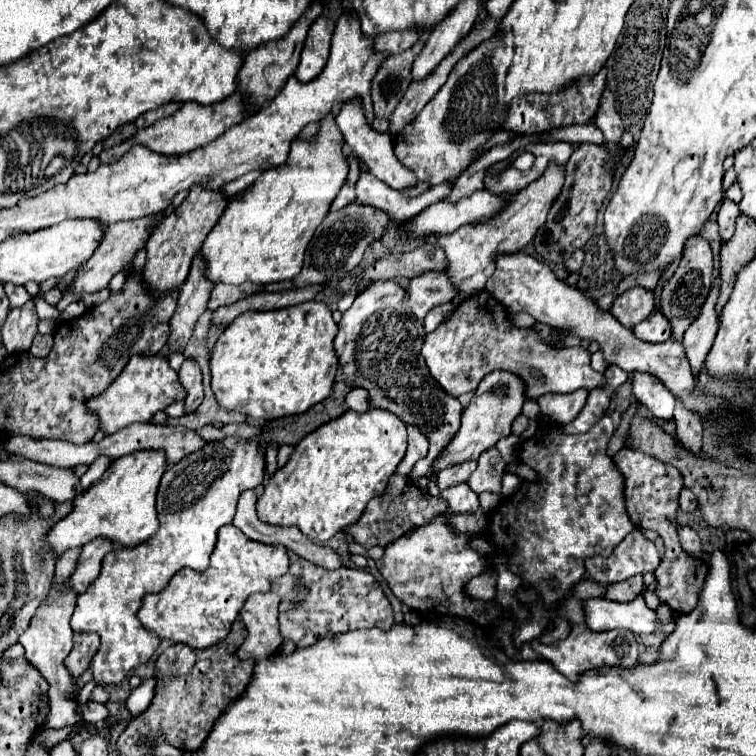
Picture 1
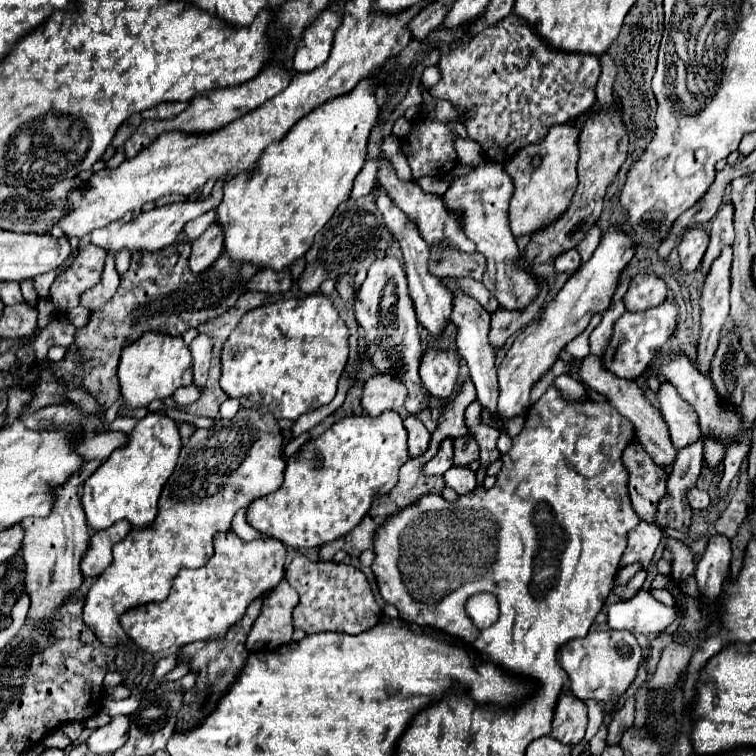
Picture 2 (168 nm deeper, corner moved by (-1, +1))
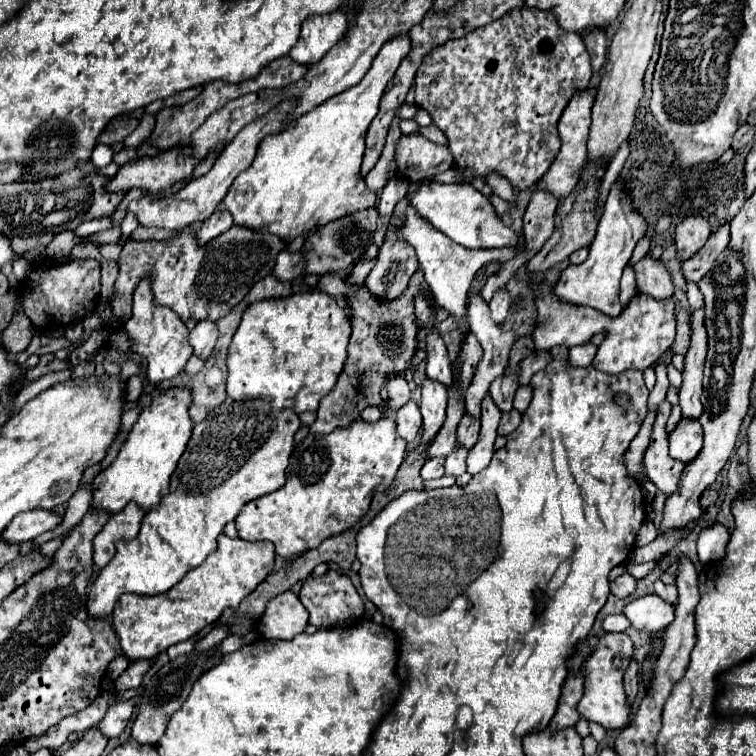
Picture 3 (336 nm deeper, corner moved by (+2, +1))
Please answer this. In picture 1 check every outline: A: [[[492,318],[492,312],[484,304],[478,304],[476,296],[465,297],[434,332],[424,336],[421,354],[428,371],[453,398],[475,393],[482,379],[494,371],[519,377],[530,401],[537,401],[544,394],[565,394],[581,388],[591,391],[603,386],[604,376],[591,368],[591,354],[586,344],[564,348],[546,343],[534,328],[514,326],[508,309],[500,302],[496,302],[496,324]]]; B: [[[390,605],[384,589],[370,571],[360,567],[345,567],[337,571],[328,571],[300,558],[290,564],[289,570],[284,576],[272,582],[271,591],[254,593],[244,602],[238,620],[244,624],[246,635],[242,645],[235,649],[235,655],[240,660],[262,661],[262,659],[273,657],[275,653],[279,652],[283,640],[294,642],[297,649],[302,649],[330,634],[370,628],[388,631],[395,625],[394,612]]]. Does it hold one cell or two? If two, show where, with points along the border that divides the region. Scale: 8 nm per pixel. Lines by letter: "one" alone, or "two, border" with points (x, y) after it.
A: one
B: two, border (271, 591), (279, 599), (278, 631), (283, 639)

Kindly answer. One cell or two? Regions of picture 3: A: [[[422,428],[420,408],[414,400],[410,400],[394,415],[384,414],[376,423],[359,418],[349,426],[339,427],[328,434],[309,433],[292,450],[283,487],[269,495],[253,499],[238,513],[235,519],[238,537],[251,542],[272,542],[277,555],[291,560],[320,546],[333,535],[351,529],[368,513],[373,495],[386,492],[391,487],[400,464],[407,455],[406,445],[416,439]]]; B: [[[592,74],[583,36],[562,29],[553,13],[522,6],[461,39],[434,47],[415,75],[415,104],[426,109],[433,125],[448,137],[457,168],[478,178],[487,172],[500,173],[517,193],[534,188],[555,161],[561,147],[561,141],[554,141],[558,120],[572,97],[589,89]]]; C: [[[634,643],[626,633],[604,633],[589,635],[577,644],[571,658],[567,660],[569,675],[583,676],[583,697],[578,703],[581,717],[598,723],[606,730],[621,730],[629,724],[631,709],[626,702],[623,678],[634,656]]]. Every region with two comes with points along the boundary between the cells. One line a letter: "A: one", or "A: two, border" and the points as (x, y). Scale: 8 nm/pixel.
A: two, border (394, 415), (397, 434), (407, 443)
B: one
C: one

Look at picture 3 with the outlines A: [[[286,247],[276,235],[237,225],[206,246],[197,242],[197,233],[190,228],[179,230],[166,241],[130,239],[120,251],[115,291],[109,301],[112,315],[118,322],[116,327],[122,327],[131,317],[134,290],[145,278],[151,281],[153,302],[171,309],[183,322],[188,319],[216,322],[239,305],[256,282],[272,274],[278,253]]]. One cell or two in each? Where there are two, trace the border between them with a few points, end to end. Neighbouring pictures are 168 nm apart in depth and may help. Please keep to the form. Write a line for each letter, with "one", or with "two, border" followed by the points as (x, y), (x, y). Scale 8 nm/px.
A: one

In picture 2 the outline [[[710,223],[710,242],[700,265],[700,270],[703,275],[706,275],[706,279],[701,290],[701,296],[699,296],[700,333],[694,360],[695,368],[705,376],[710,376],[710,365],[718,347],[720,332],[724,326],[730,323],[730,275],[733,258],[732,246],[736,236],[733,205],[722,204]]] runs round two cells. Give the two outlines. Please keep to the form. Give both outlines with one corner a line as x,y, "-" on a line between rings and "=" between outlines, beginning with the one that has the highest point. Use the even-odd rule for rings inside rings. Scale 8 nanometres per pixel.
722,204
710,223
710,242
700,265
703,275
709,273
713,261
721,255
723,248
733,246
736,236
733,205
=
726,246
722,249
721,255
713,261
709,273
706,275
704,287
699,296
700,305
700,333
697,344
697,353
694,364
705,376
710,376
710,365
715,351
718,347
720,332
723,327
729,325
730,312
730,287
731,287
731,265
733,258
732,246

